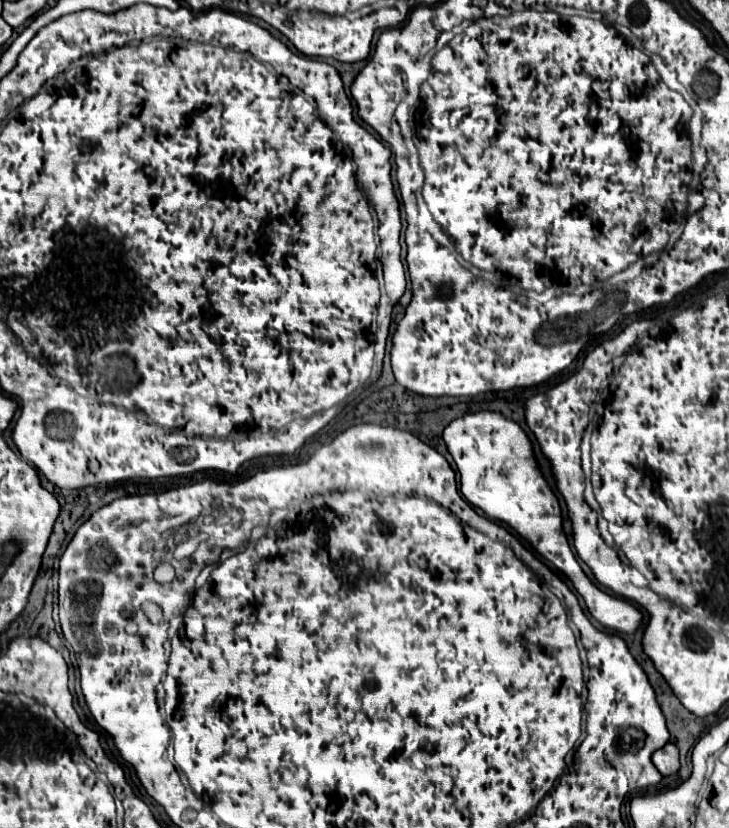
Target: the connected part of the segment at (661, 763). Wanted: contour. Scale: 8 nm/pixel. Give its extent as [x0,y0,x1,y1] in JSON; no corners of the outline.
[653,743,679,775]

